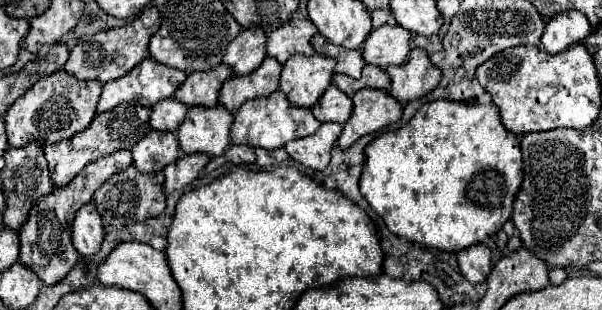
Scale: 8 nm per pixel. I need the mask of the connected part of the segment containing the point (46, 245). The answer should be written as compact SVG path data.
M117 150L111 152L107 156L97 158L95 162L87 164L73 180L71 184L63 186L63 188L55 188L51 194L41 196L31 212L27 222L19 228L19 236L21 236L21 254L19 260L33 268L33 272L41 278L41 282L45 286L53 286L57 284L61 278L67 276L67 272L77 264L77 260L81 258L81 254L73 248L71 244L71 224L75 218L75 212L87 204L93 198L93 192L105 182L109 180L109 176L113 176L113 172L119 172L121 168L127 168L129 164L133 164L131 160L131 152L129 150Z

